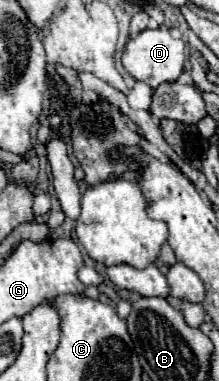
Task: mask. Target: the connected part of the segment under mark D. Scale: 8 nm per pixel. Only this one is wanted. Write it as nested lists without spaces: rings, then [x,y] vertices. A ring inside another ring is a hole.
[[[160,26],[158,30],[144,30],[136,38],[130,38],[122,56],[122,64],[130,76],[134,76],[138,82],[146,82],[152,88],[158,88],[164,82],[174,82],[184,72],[186,64],[186,52],[188,46],[184,40],[174,38],[170,34],[170,28]]]

